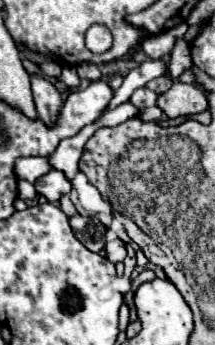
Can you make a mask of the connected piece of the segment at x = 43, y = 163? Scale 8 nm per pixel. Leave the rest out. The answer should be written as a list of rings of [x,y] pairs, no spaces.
[[[20,157],[16,161],[16,177],[34,183],[38,177],[50,171],[46,157]]]

